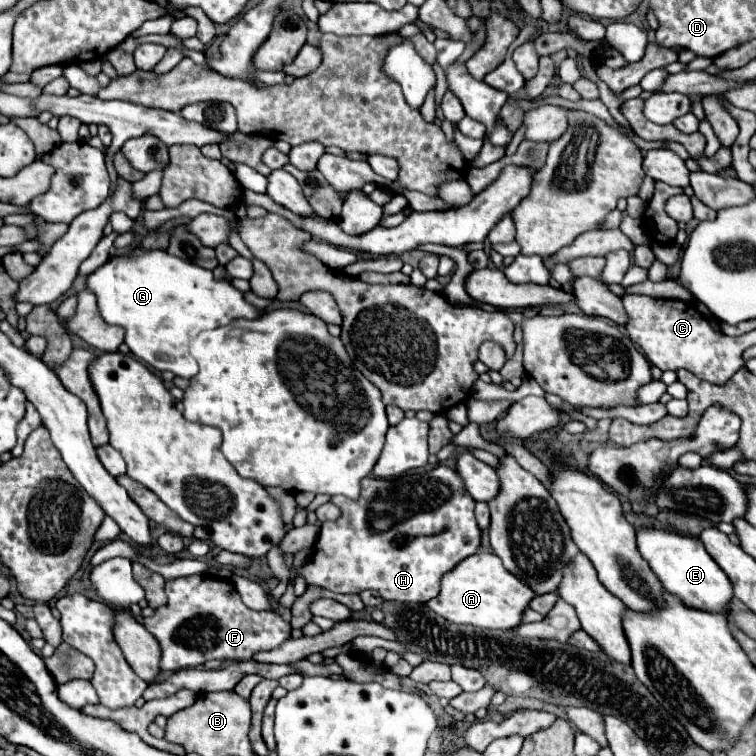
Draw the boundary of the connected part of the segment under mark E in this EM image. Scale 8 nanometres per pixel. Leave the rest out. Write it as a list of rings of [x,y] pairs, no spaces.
[[[642,527],[636,529],[636,547],[640,555],[648,561],[650,569],[656,573],[664,589],[678,595],[686,605],[710,613],[724,613],[728,601],[732,599],[732,585],[726,573],[716,565],[716,561],[708,557],[708,551],[704,549],[704,545],[700,545],[698,537]]]

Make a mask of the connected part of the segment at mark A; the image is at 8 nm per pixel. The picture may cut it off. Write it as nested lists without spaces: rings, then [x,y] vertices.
[[[480,551],[464,559],[450,573],[446,573],[442,579],[440,595],[428,601],[426,605],[434,613],[438,613],[440,617],[446,617],[452,623],[466,623],[466,625],[476,625],[484,629],[510,631],[522,623],[522,615],[534,597],[536,593],[528,589],[528,585],[518,581],[518,577],[508,573],[502,561],[494,553]]]

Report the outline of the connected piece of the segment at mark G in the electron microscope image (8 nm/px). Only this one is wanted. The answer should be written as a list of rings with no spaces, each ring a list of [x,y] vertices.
[[[134,249],[128,257],[114,257],[106,265],[98,267],[88,277],[88,289],[92,289],[98,297],[98,307],[110,325],[120,325],[126,329],[126,345],[132,355],[146,361],[150,367],[158,371],[172,371],[180,377],[194,377],[198,373],[198,363],[190,353],[190,341],[202,329],[216,329],[232,323],[232,319],[254,319],[260,317],[260,309],[250,305],[244,299],[244,293],[238,291],[228,279],[216,279],[212,271],[200,269],[194,263],[172,257],[166,251],[144,251]]]

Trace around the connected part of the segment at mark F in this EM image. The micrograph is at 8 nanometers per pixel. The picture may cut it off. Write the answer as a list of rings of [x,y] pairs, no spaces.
[[[188,575],[164,583],[168,603],[154,611],[152,617],[144,617],[142,625],[156,637],[160,643],[160,669],[178,671],[186,667],[204,665],[210,659],[228,659],[228,661],[248,661],[258,651],[270,651],[280,647],[290,637],[290,625],[276,611],[252,611],[248,609],[232,585],[232,581],[222,581],[210,575]]]

